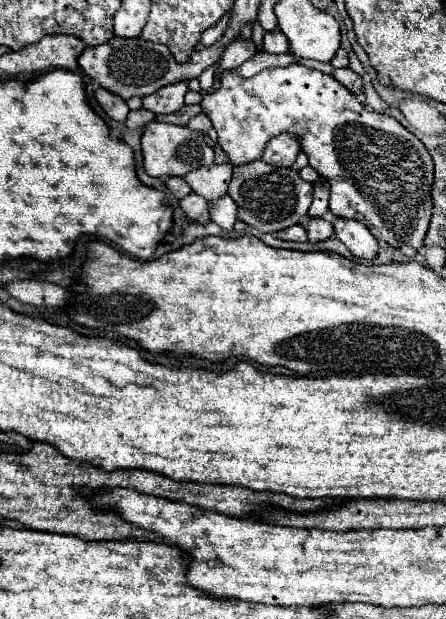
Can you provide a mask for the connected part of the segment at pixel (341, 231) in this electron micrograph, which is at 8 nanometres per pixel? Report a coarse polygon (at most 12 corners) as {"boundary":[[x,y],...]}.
{"boundary":[[332,219],[334,235],[358,259],[374,259],[378,241],[358,221]]}

